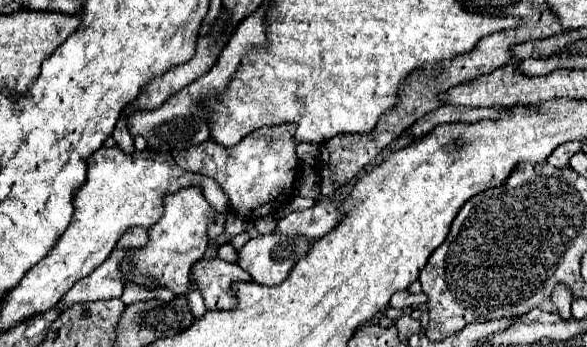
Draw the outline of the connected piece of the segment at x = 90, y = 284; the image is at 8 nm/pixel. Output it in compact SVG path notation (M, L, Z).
M127 249L113 251L105 263L101 263L91 275L77 281L59 301L59 307L67 309L75 303L87 303L87 301L99 301L99 299L115 299L123 293L123 275L119 271L119 265L123 263L127 255Z

